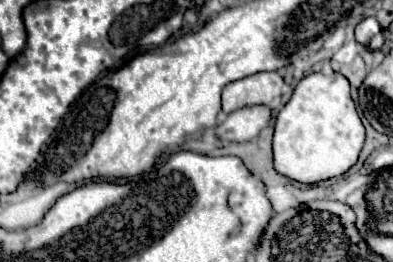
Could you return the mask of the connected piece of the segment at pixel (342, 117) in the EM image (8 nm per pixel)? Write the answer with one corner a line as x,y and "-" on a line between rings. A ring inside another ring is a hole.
310,73
308,77
304,77
296,85
290,101
276,115
272,143
274,143
274,169
278,173
294,179
294,181
312,185
312,183
346,173
356,163
358,153
364,145
364,125
358,117
358,111
356,111
352,97
350,97
348,79
340,73
332,73
332,75

